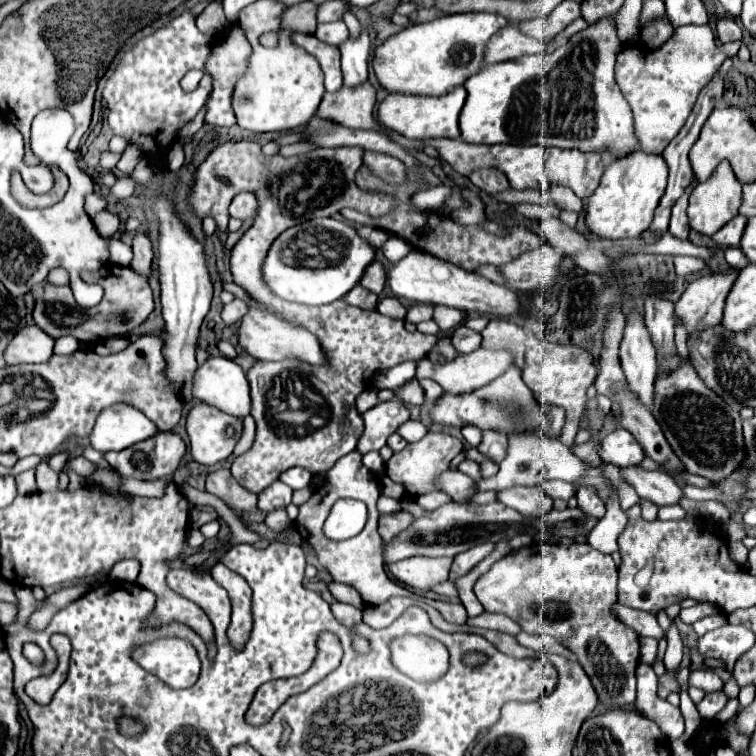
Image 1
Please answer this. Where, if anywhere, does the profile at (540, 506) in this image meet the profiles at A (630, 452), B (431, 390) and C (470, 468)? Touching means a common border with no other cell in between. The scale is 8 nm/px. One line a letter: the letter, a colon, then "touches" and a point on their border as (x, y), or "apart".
A: apart
B: apart
C: apart

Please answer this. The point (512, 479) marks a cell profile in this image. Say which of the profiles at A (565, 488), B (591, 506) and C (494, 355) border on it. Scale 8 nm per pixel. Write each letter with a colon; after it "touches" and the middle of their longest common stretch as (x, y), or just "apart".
A: touches (555, 478)
B: touches (596, 489)
C: apart

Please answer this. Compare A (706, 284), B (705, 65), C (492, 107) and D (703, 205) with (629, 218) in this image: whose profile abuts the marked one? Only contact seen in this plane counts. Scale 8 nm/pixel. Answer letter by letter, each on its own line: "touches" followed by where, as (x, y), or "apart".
A: apart
B: touches (648, 152)
C: touches (623, 154)
D: apart

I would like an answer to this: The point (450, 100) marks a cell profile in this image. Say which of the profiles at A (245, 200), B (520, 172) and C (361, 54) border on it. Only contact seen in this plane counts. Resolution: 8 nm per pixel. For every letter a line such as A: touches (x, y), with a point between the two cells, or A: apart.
A: apart
B: touches (442, 137)
C: apart

